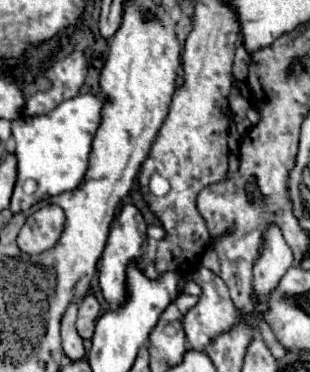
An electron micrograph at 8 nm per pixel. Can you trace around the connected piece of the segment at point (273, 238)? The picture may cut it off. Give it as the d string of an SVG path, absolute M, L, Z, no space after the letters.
M272 225L266 231L266 243L264 243L262 255L254 265L254 291L258 299L256 309L260 313L270 309L268 297L272 289L276 289L276 285L280 283L280 277L284 277L284 273L290 267L292 267L292 251L286 245L280 229Z

